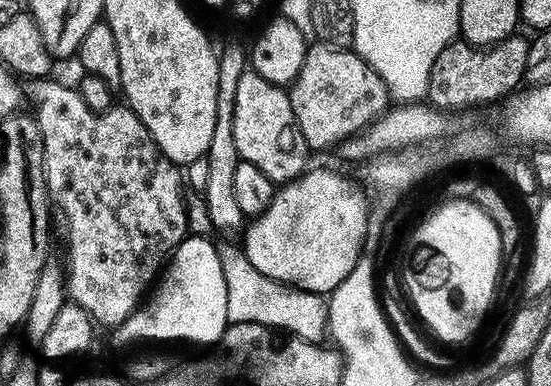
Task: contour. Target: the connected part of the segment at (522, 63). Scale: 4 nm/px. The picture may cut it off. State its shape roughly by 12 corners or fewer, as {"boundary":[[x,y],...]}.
{"boundary":[[529,38],[454,39],[434,59],[441,111],[503,102],[525,80]]}

